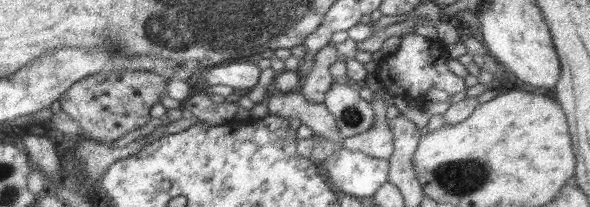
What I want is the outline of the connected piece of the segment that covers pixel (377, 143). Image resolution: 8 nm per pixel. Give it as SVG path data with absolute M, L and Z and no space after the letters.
M372 93L370 106L375 118L374 125L361 134L342 139L341 145L350 152L360 152L370 158L388 160L392 154L392 134L385 117L387 103L384 103L380 93Z

